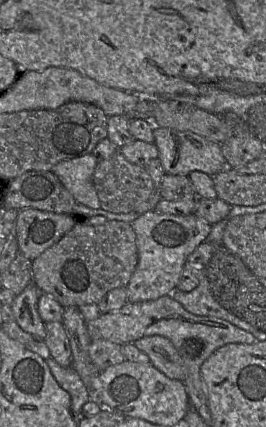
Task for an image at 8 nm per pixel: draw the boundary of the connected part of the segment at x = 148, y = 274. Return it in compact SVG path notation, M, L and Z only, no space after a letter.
M152 211L132 222L136 233L138 265L126 286L128 302L156 300L178 290L178 283L190 254L209 236L212 225L196 214L177 216Z

